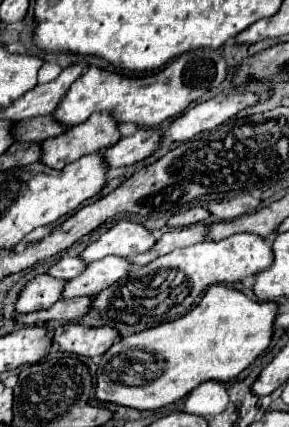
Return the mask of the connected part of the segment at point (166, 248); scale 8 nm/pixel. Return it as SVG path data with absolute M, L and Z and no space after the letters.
M197 223L197 225L191 225L191 227L185 227L185 229L171 229L171 231L165 231L163 237L153 245L153 249L141 253L141 255L133 255L129 257L129 261L133 265L145 265L161 255L167 255L171 253L173 249L179 249L179 247L189 247L193 243L199 243L205 239L205 231L207 231L207 223Z

